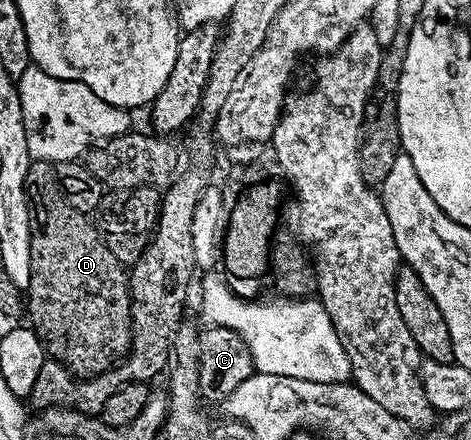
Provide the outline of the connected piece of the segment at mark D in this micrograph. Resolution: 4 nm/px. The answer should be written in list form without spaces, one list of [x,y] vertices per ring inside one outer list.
[[[32,160],[25,190],[29,202],[31,219],[31,272],[26,277],[25,312],[43,342],[48,355],[79,378],[95,376],[107,371],[120,358],[127,355],[131,347],[131,285],[129,272],[115,257],[113,250],[105,246],[99,229],[91,224],[84,213],[73,210],[59,189],[55,177],[55,165],[50,160]]]

